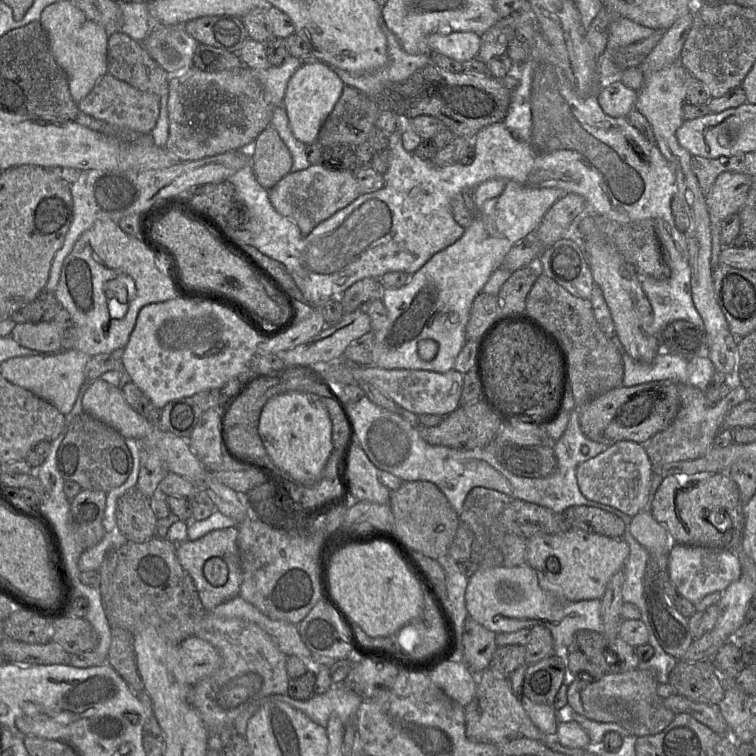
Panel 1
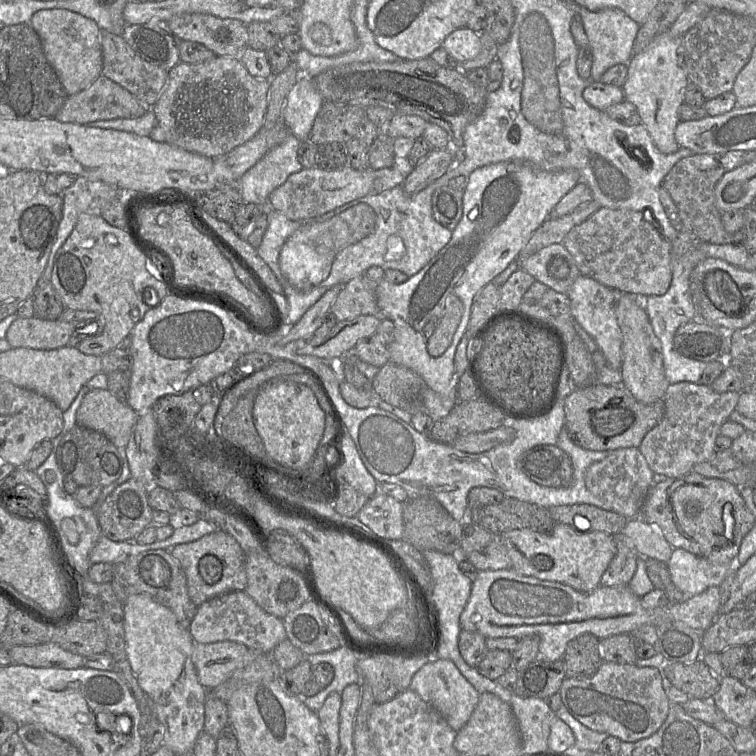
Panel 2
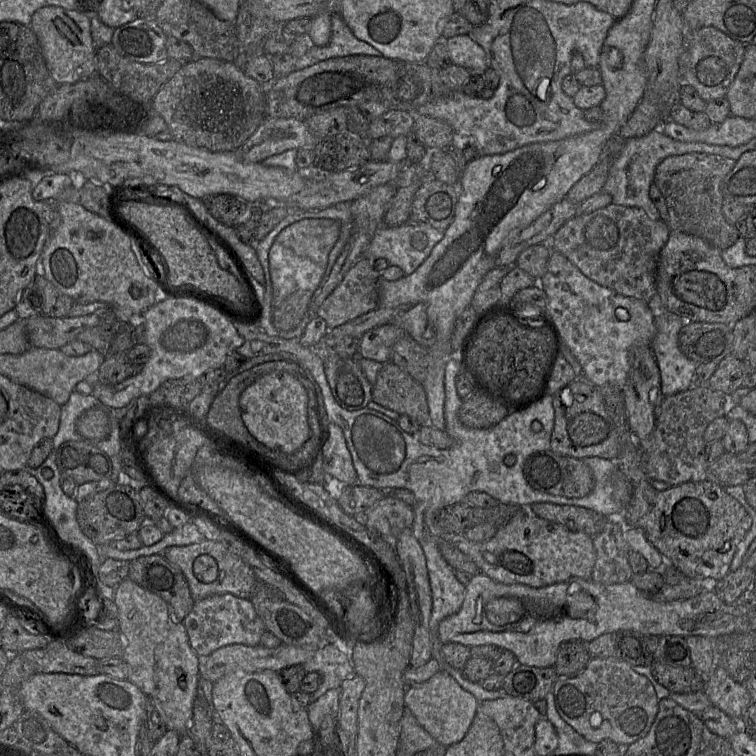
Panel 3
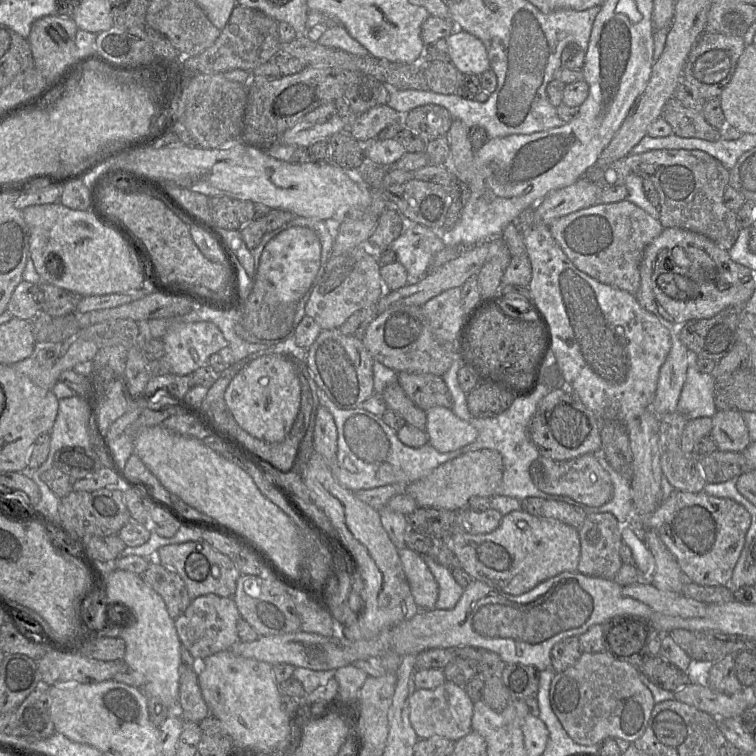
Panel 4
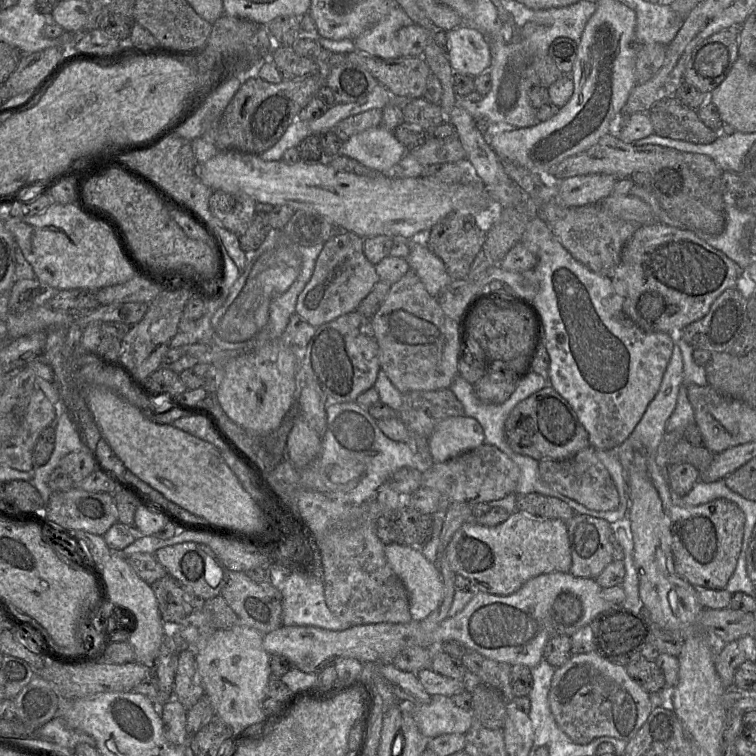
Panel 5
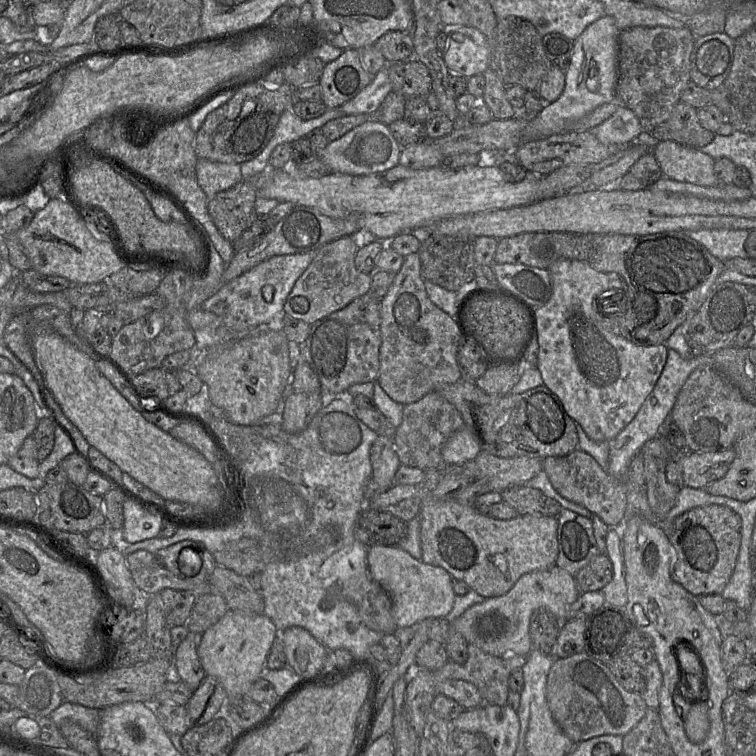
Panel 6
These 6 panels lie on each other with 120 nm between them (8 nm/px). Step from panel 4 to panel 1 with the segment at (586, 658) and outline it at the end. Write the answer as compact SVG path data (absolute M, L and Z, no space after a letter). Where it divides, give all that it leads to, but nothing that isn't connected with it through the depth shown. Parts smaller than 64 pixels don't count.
M634 669L623 673L607 673L602 678L587 681L570 677L567 691L568 706L590 720L615 723L634 737L655 735L663 731L676 714L662 704L657 693L658 680L648 669Z

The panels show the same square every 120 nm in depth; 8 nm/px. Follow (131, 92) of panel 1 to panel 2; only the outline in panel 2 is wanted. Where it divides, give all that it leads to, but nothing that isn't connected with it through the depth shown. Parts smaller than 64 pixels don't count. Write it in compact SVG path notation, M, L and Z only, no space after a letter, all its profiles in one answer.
M100 75L86 89L68 96L54 118L63 123L89 124L99 120L138 118L143 116L149 108L152 107L146 106L128 90L106 76Z

